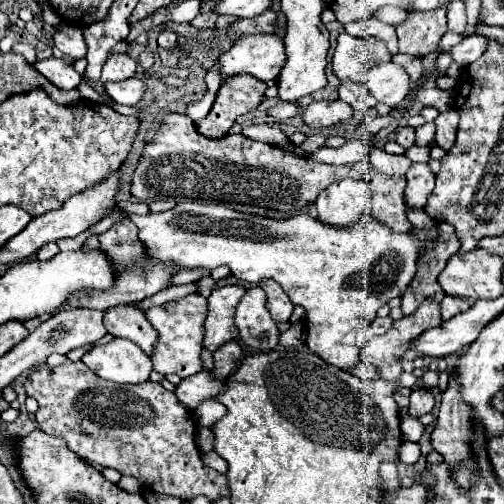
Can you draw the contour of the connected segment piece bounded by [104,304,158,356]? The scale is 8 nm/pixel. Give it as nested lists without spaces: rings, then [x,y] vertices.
[[[126,304],[108,308],[104,314],[104,326],[112,336],[128,338],[134,344],[138,344],[144,350],[144,354],[152,356],[158,342],[158,334],[150,326],[142,310]]]

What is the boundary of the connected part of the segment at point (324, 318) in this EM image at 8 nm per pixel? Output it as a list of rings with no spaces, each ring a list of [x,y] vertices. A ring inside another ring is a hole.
[[[178,202],[166,212],[148,212],[146,216],[136,216],[138,240],[144,244],[146,254],[162,264],[162,268],[172,268],[176,272],[228,266],[230,272],[246,282],[262,282],[266,276],[276,280],[294,304],[306,310],[306,344],[324,362],[352,372],[360,364],[362,346],[372,338],[370,324],[376,318],[380,306],[390,298],[400,296],[412,274],[416,272],[418,254],[430,248],[436,238],[436,226],[432,230],[416,230],[412,234],[392,234],[386,226],[380,226],[376,218],[368,212],[358,226],[352,230],[332,230],[332,226],[320,226],[316,218],[308,214],[298,214],[288,220],[270,220],[252,214],[242,214],[226,206]]]

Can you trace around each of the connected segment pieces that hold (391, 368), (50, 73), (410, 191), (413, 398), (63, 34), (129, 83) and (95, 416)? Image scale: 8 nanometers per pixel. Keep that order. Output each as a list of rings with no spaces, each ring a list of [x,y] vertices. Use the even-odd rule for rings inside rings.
[[[399,362],[393,364],[381,363],[378,366],[378,376],[384,380],[398,380],[403,373],[402,366]]]
[[[48,58],[48,60],[38,60],[34,68],[46,76],[56,88],[60,90],[72,90],[82,82],[82,76],[74,70],[72,62],[66,62],[64,58]]]
[[[412,164],[412,168],[406,172],[406,180],[406,206],[410,210],[422,210],[434,190],[434,174],[426,164]]]
[[[416,388],[410,394],[410,416],[418,418],[422,414],[432,412],[434,408],[434,394],[428,388]]]
[[[76,26],[58,28],[54,34],[54,42],[56,42],[56,48],[70,60],[86,58],[86,42],[84,42],[80,28]]]
[[[128,78],[128,80],[120,80],[120,82],[106,82],[104,88],[118,104],[136,106],[144,96],[146,84],[140,78]]]
[[[66,360],[62,366],[48,368],[40,364],[26,380],[26,394],[38,402],[36,422],[42,432],[62,436],[72,452],[76,452],[82,460],[90,464],[98,464],[104,468],[114,468],[122,476],[132,476],[140,480],[152,492],[176,496],[180,500],[190,500],[194,496],[208,496],[216,500],[220,496],[228,496],[226,476],[208,468],[196,446],[196,424],[190,416],[190,410],[176,398],[176,392],[164,390],[158,382],[142,382],[142,384],[116,384],[96,376],[82,360],[70,362]]]

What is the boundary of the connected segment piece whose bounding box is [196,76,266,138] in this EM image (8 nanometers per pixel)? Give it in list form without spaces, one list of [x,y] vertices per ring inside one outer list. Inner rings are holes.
[[[228,78],[228,82],[222,82],[210,114],[196,124],[198,132],[208,138],[224,138],[238,116],[260,106],[264,100],[264,90],[266,84],[256,78]]]

